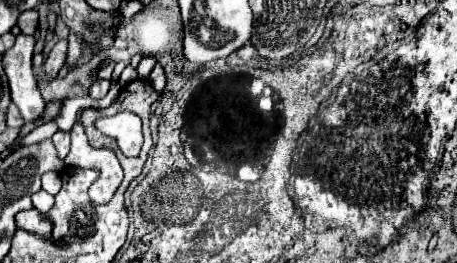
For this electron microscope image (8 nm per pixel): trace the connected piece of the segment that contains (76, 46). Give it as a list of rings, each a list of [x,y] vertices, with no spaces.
[[[70,32],[70,36],[68,36],[68,58],[66,58],[66,64],[70,68],[74,68],[74,62],[80,58],[80,54],[82,54],[82,44],[76,38],[76,34]]]

